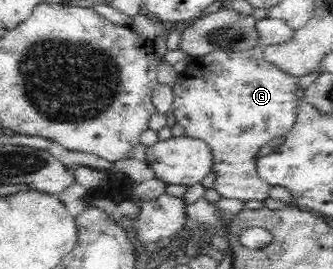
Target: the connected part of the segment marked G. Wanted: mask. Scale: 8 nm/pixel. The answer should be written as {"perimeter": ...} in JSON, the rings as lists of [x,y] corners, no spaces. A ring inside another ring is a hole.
{"perimeter":[[[253,45],[243,51],[217,50],[205,55],[190,57],[182,73],[172,85],[174,103],[172,113],[175,122],[185,130],[185,137],[203,141],[211,151],[215,180],[213,187],[220,197],[264,201],[269,196],[270,185],[264,182],[256,170],[260,150],[273,139],[291,133],[297,121],[299,78],[280,70],[264,56],[265,46]]]}

